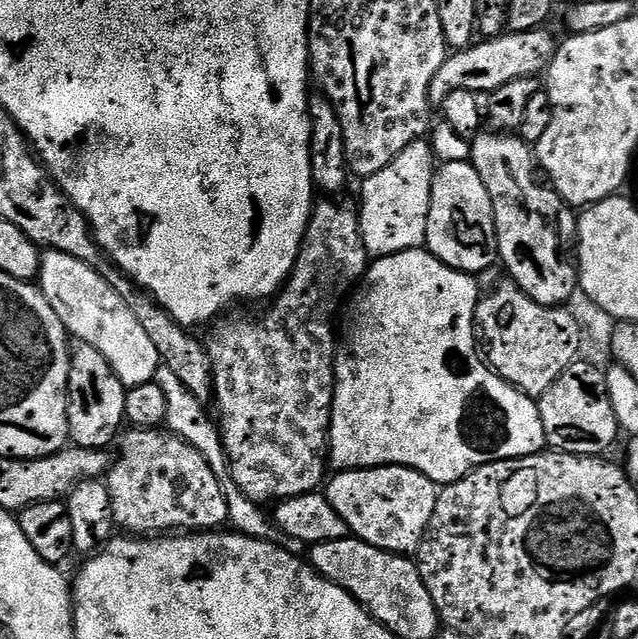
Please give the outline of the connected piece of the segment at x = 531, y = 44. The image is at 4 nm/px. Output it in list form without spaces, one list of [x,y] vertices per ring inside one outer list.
[[[541,28],[517,34],[505,32],[499,38],[480,40],[464,50],[449,53],[430,84],[433,107],[443,107],[450,92],[465,90],[478,96],[487,96],[502,88],[502,84],[510,84],[510,80],[543,75],[556,54],[557,45],[558,38],[555,38],[548,28]]]

